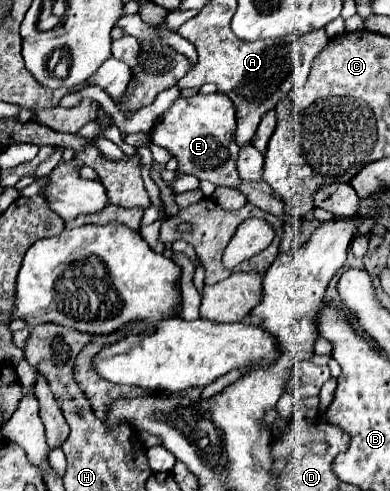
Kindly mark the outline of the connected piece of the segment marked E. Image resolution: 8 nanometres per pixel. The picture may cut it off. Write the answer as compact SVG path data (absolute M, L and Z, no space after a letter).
M196 94L192 98L178 98L174 106L164 112L154 124L152 140L164 146L178 158L180 174L194 174L216 186L238 188L240 176L236 170L238 144L236 144L236 110L226 94Z

